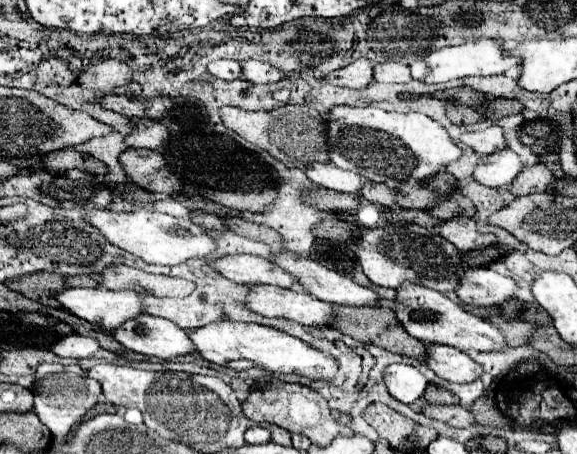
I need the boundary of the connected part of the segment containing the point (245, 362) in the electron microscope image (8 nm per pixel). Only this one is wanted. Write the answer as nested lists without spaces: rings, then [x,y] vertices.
[[[221,321],[209,323],[189,333],[189,339],[195,343],[197,353],[217,365],[231,367],[235,371],[245,369],[263,369],[269,373],[297,373],[305,375],[307,379],[323,379],[331,381],[337,371],[337,363],[333,357],[309,347],[307,343],[277,331],[273,327],[263,327],[257,323],[235,323],[235,321]]]

